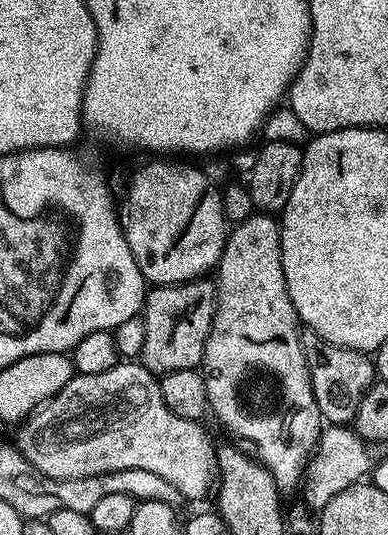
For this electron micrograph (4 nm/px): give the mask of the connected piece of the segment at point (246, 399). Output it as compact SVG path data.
M261 212L251 214L248 220L237 223L227 233L226 243L222 249L222 255L216 267L216 301L214 303L214 319L212 328L208 332L208 340L202 356L201 372L204 376L204 388L208 388L209 413L218 417L218 422L230 434L235 434L238 438L243 438L246 442L254 442L253 453L257 461L266 467L266 471L272 476L272 480L278 486L279 491L299 489L304 475L308 469L308 463L314 453L314 448L322 437L324 429L324 419L320 408L316 404L316 396L312 392L312 380L310 379L310 369L304 356L302 347L302 336L300 333L300 323L298 313L288 296L288 288L284 280L284 268L282 267L282 249L280 248L280 222L277 217Z

